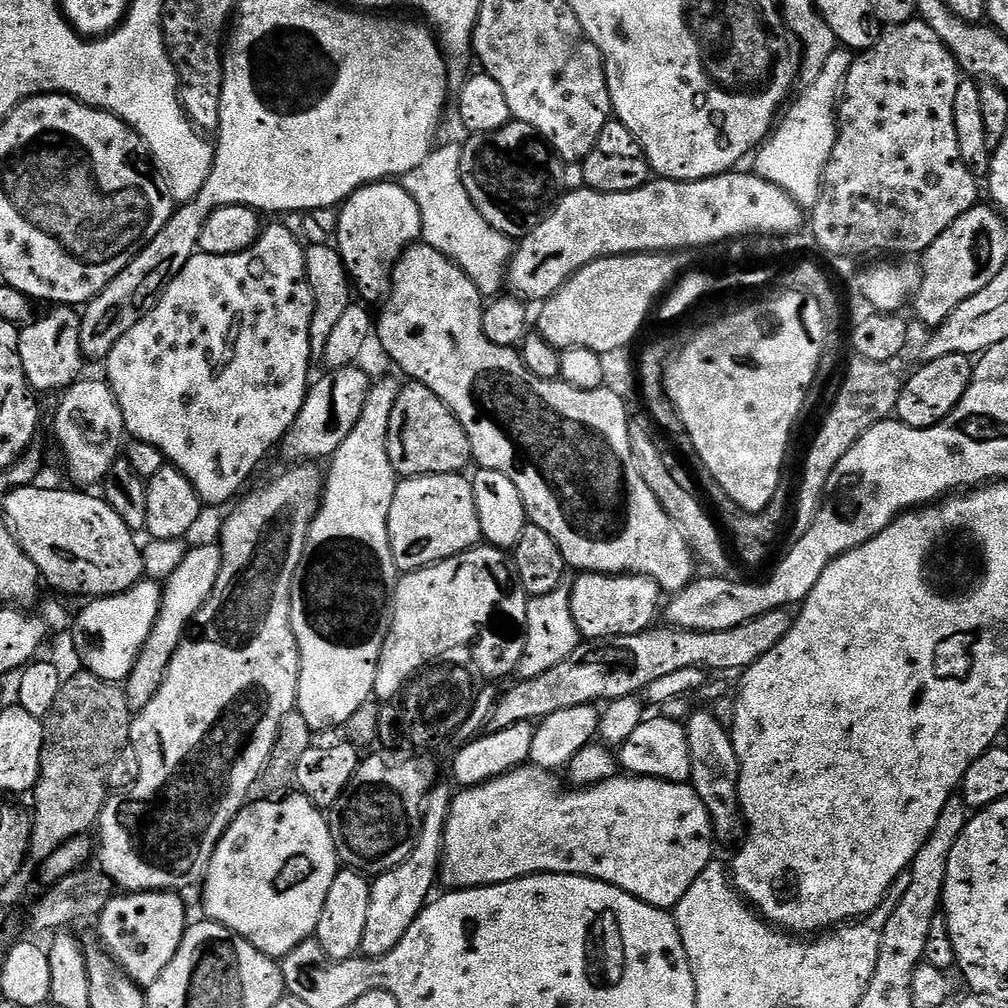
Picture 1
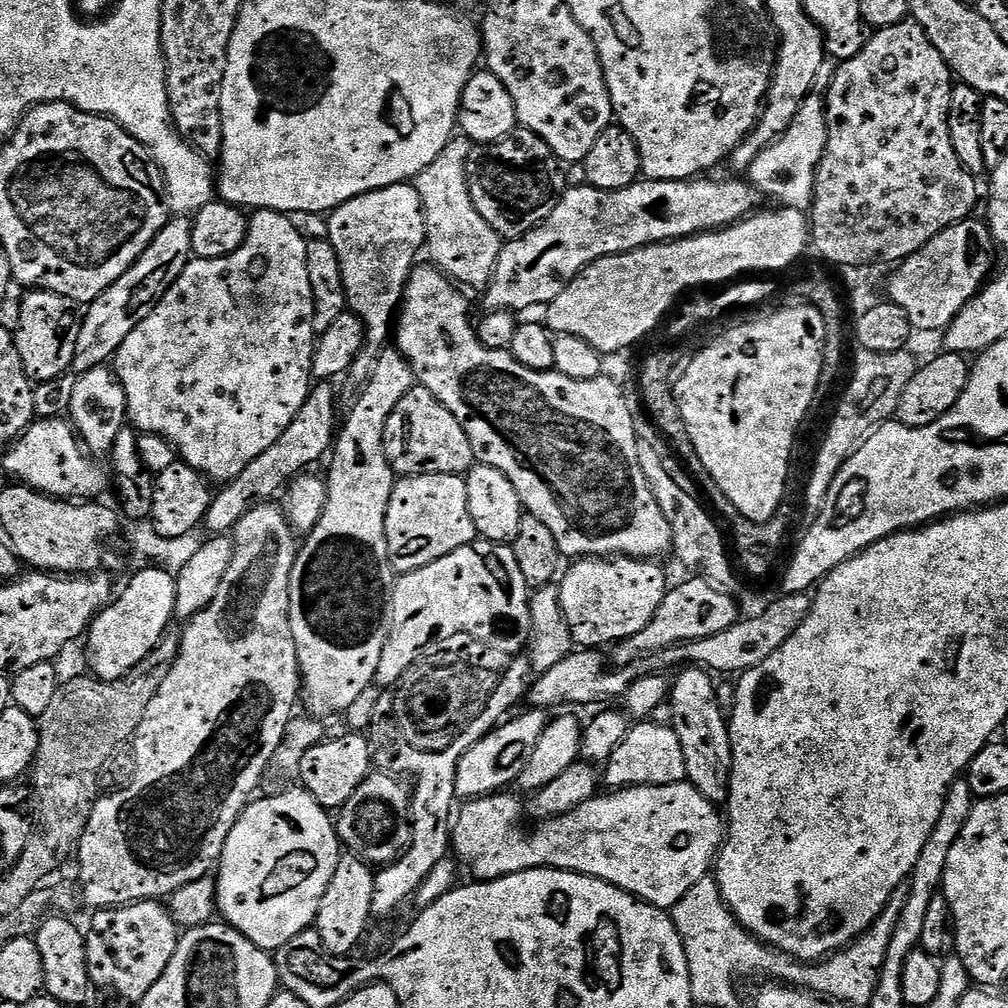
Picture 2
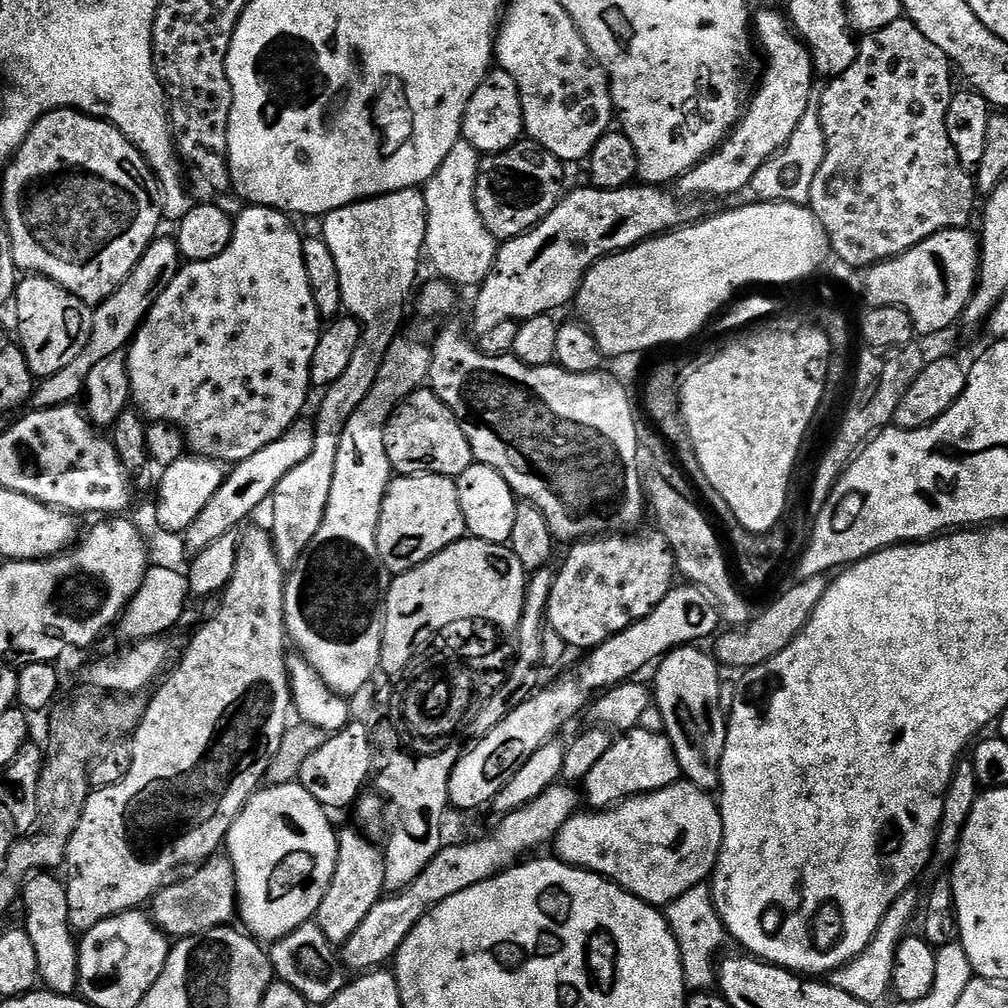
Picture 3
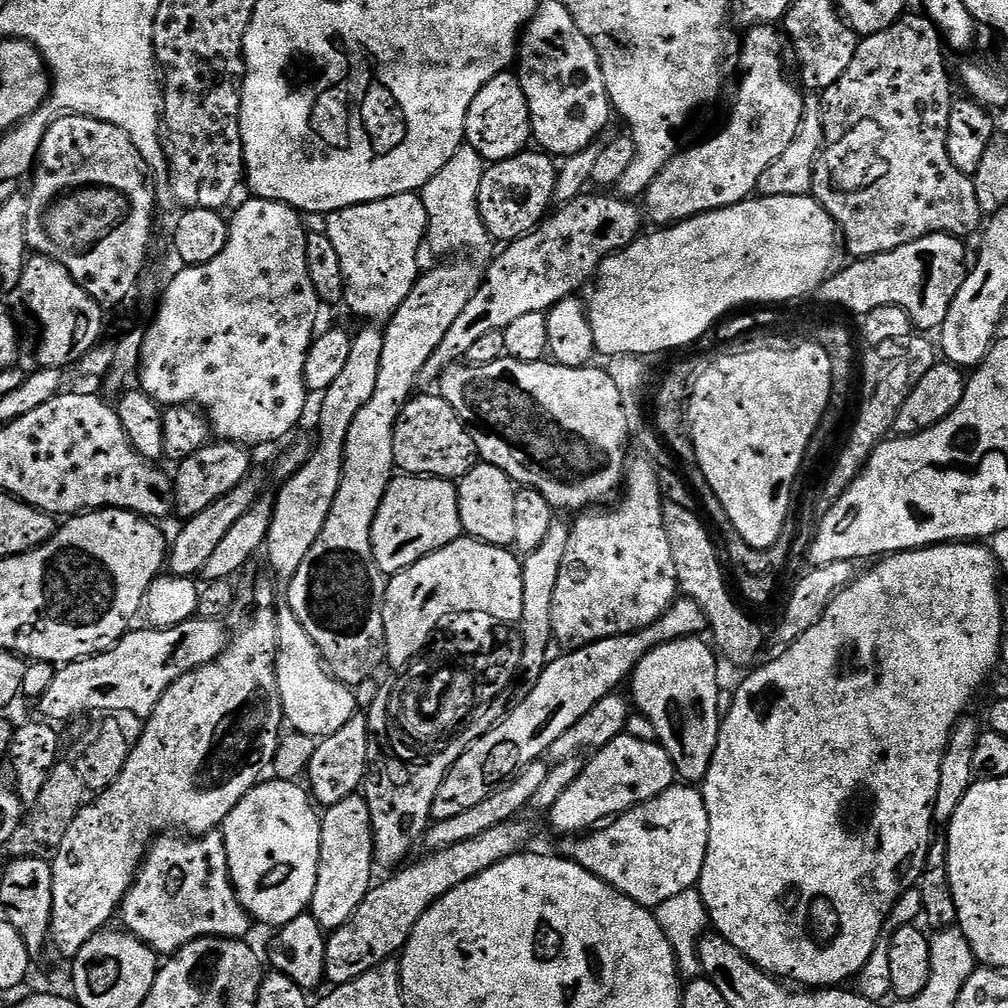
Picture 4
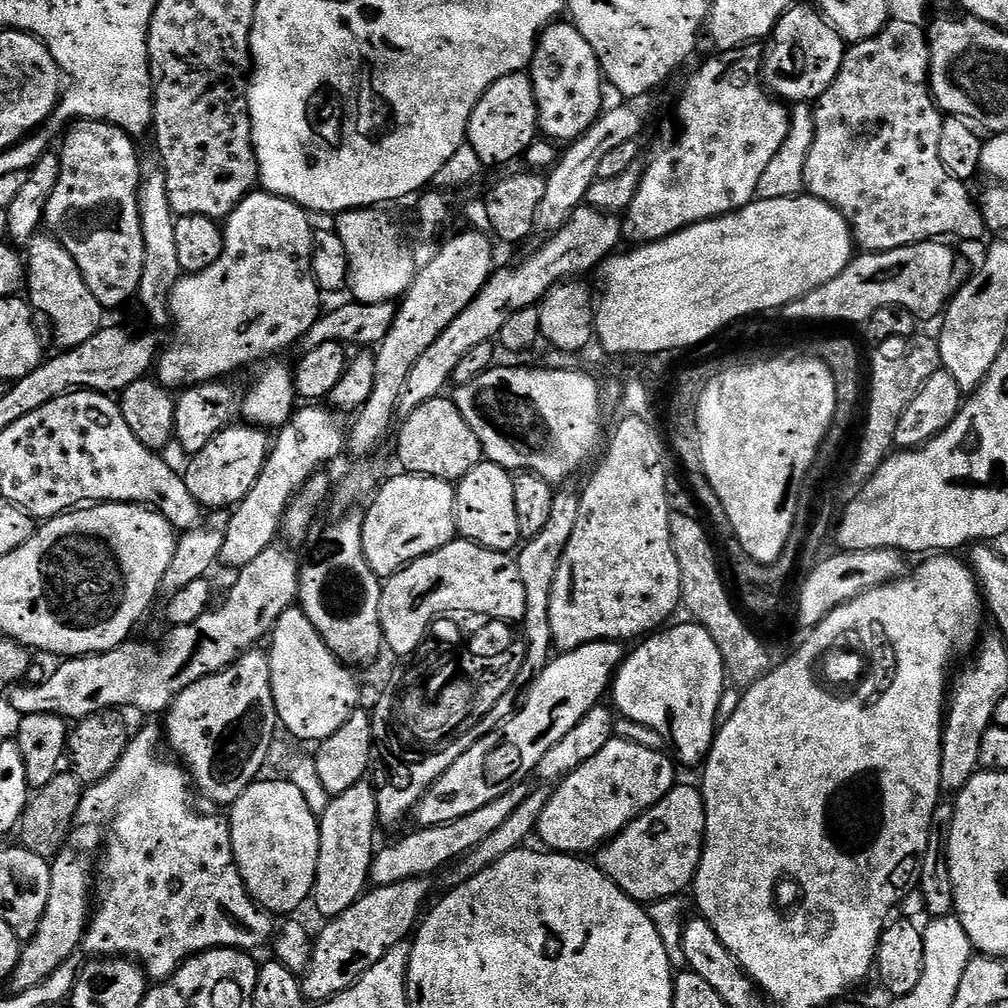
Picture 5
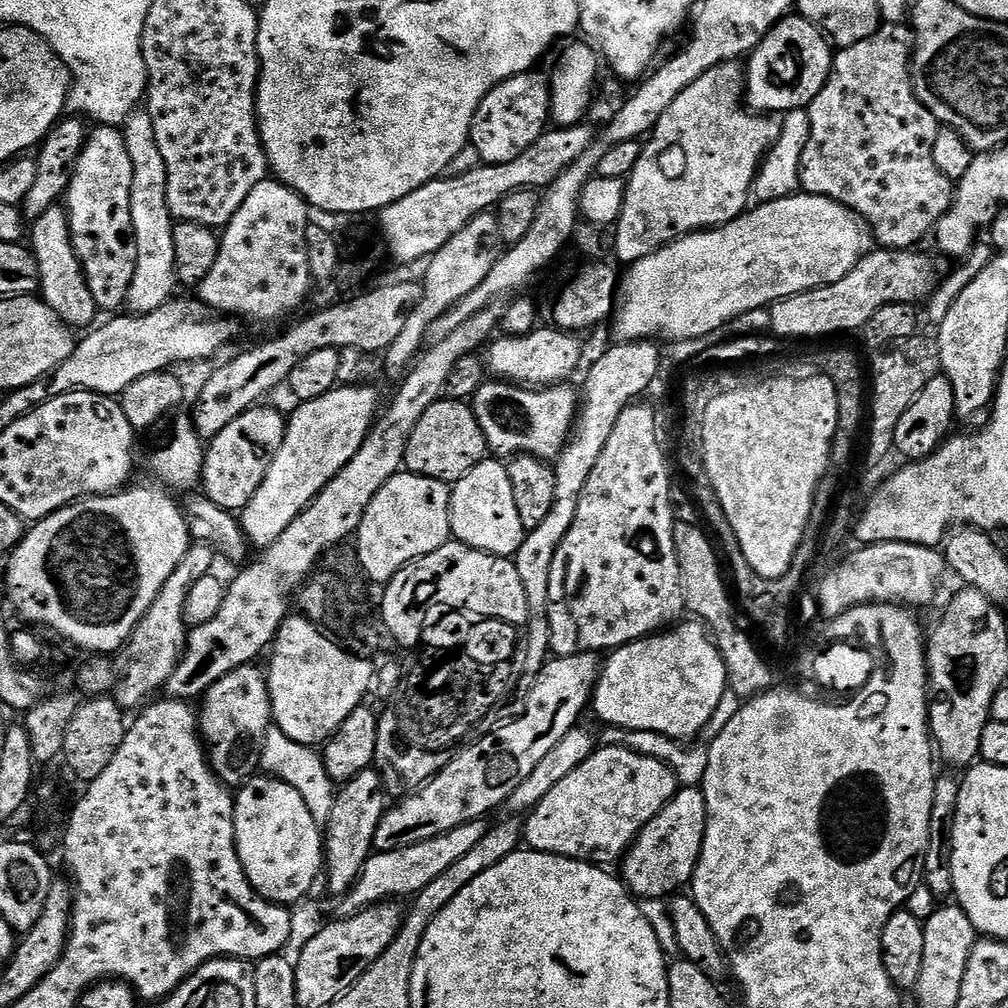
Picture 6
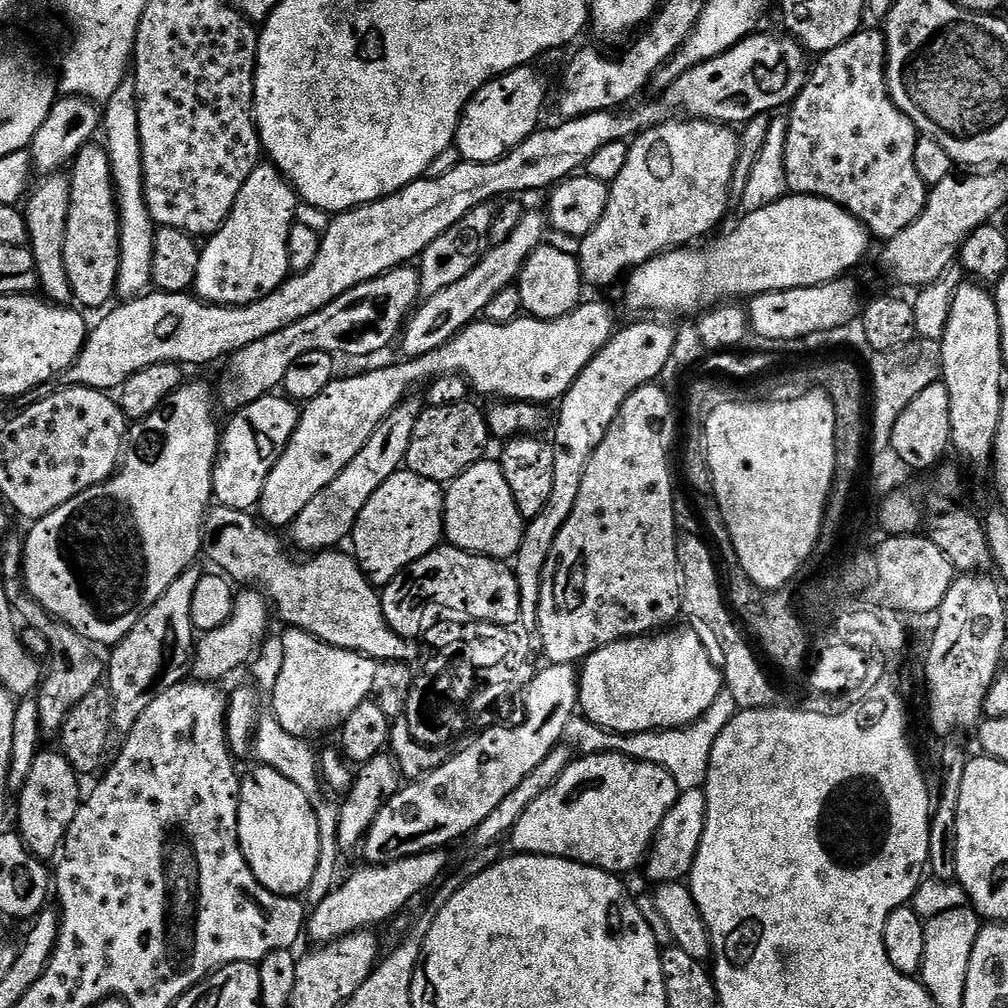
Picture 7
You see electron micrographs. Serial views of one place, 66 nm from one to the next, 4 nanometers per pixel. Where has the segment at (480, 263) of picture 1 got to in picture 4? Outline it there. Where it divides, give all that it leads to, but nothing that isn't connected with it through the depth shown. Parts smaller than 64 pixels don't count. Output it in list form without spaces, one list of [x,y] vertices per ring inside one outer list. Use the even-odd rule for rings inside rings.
[[[466,142],[458,150],[454,150],[454,158],[426,182],[422,190],[422,199],[428,215],[427,247],[433,248],[440,258],[448,258],[451,252],[476,252],[490,244],[486,226],[482,222],[482,214],[478,206],[478,194],[482,186],[482,178],[486,161],[474,146]]]

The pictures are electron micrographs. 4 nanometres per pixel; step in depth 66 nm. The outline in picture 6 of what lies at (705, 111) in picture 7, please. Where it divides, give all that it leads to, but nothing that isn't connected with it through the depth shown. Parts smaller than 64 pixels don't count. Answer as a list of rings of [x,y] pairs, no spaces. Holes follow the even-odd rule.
[[[789,14],[773,26],[746,60],[746,104],[757,114],[787,114],[807,109],[832,73],[833,45],[806,18]]]

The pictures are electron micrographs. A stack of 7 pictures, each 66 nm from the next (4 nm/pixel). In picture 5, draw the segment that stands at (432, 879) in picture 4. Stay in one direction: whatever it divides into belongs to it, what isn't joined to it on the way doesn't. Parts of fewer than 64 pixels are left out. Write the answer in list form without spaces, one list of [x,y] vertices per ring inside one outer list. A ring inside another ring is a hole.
[[[421,878],[394,882],[381,888],[373,887],[365,891],[360,900],[350,906],[350,910],[331,917],[310,948],[308,971],[302,976],[305,997],[309,1001],[323,1002],[345,992],[359,982],[362,974],[366,974],[374,962],[398,946],[398,942],[409,939],[429,903],[428,883],[427,879]]]

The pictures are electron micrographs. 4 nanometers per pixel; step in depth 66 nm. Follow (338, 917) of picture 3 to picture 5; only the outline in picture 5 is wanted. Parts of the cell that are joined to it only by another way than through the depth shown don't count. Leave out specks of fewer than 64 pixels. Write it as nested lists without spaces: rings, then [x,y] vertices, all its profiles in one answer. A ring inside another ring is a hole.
[[[367,779],[360,780],[350,790],[331,797],[324,813],[318,817],[320,849],[316,867],[316,885],[312,888],[311,903],[316,903],[324,918],[338,916],[358,902],[370,884],[372,858],[377,851],[376,791]]]

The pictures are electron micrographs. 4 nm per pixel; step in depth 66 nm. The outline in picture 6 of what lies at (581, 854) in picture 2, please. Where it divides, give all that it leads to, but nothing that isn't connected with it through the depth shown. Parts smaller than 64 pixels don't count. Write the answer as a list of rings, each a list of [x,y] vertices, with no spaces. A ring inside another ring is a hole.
[[[696,786],[681,787],[675,798],[657,816],[650,818],[648,825],[641,830],[640,835],[632,843],[632,847],[622,857],[622,865],[624,864],[622,879],[633,897],[645,900],[668,898],[679,893],[683,889],[680,888],[683,884],[684,887],[691,885],[692,876],[696,873],[696,867],[700,861],[700,851],[702,850],[707,821],[708,811],[706,810],[704,794]]]

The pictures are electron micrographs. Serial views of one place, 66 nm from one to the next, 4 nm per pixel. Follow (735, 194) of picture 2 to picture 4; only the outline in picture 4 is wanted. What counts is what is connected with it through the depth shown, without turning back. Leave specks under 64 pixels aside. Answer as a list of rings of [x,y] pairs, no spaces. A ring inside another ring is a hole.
[[[585,194],[568,204],[560,204],[536,231],[529,232],[521,240],[511,241],[505,247],[508,249],[489,266],[488,273],[486,271],[483,273],[480,286],[472,295],[472,300],[466,302],[466,310],[462,310],[462,314],[454,318],[454,326],[450,326],[446,338],[442,338],[438,350],[434,350],[430,358],[426,358],[426,366],[422,366],[420,371],[419,383],[421,385],[435,385],[445,368],[467,357],[470,346],[474,346],[478,338],[483,338],[491,332],[504,332],[515,319],[525,317],[526,314],[547,313],[549,308],[553,308],[567,296],[579,293],[581,291],[579,288],[588,279],[589,283],[597,275],[600,264],[606,257],[613,256],[614,253],[627,248],[641,235],[640,216],[642,220],[642,212],[639,207],[636,209],[632,205],[635,203],[631,199],[621,198],[616,194],[600,195],[604,196]]]

